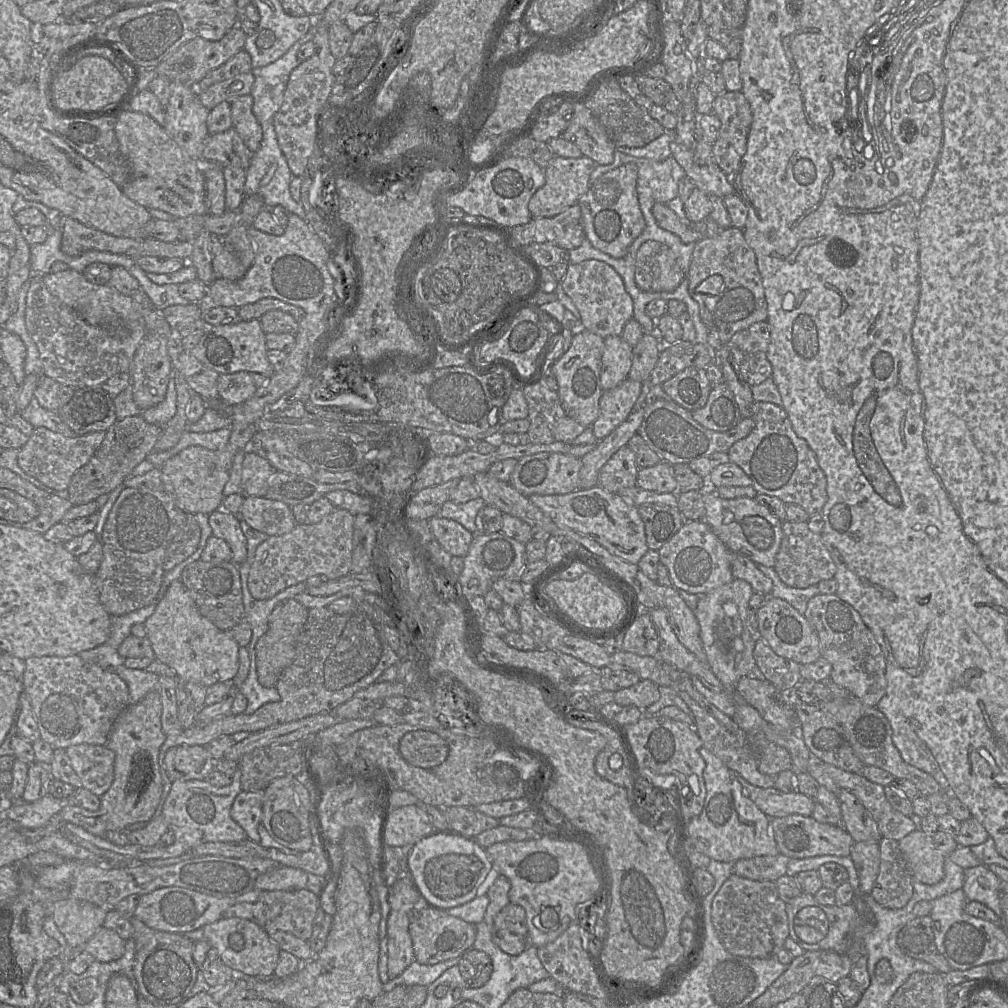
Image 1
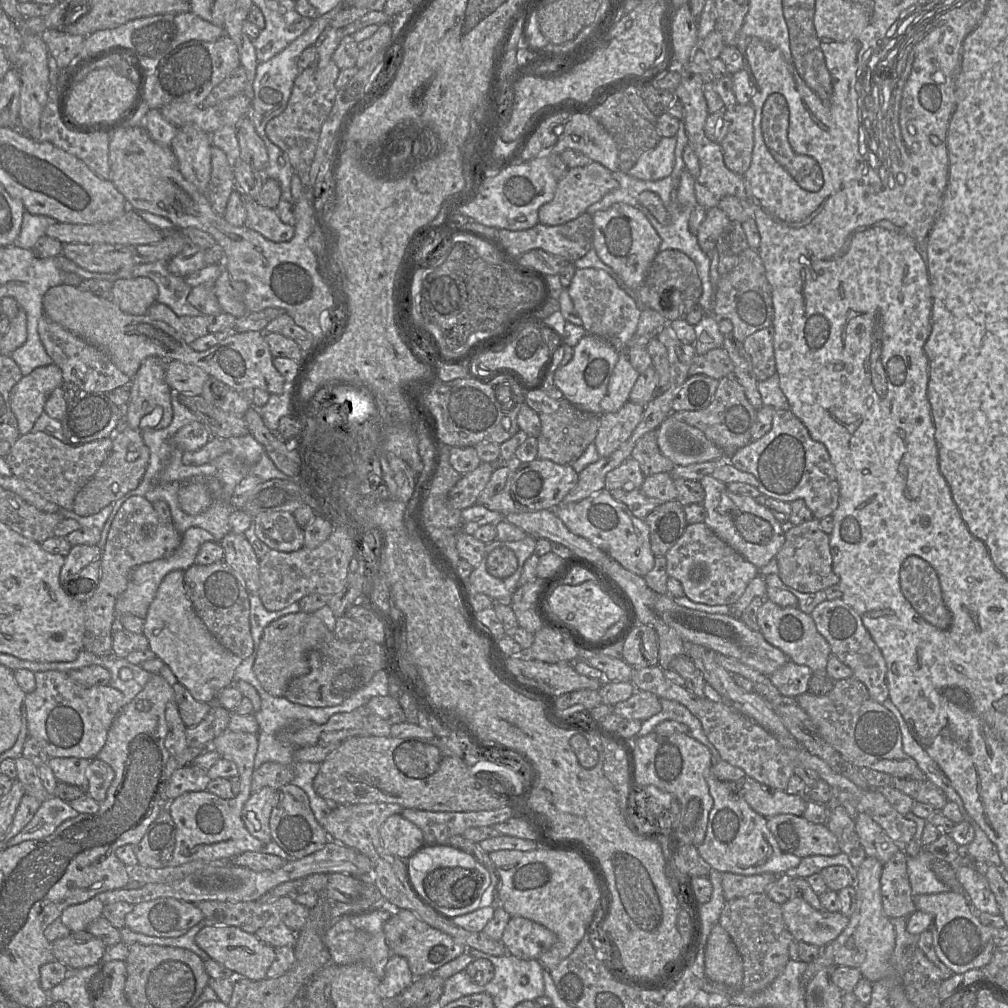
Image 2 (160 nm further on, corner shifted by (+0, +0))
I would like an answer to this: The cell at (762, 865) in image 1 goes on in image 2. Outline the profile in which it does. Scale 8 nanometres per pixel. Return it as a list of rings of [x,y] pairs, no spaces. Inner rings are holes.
[[[730,872],[722,873],[722,888],[725,901],[745,897],[750,894],[765,893],[777,879],[777,875],[763,873],[756,875],[740,875]]]

